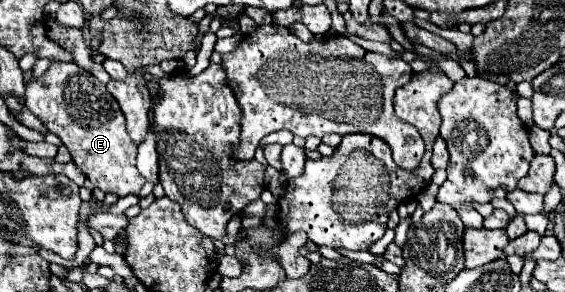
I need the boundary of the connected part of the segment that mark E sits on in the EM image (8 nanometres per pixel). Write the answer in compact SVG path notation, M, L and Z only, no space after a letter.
M52 62L42 78L26 84L26 106L56 134L72 154L74 164L102 192L138 194L144 176L136 170L136 144L124 128L124 114L106 86L74 62Z

